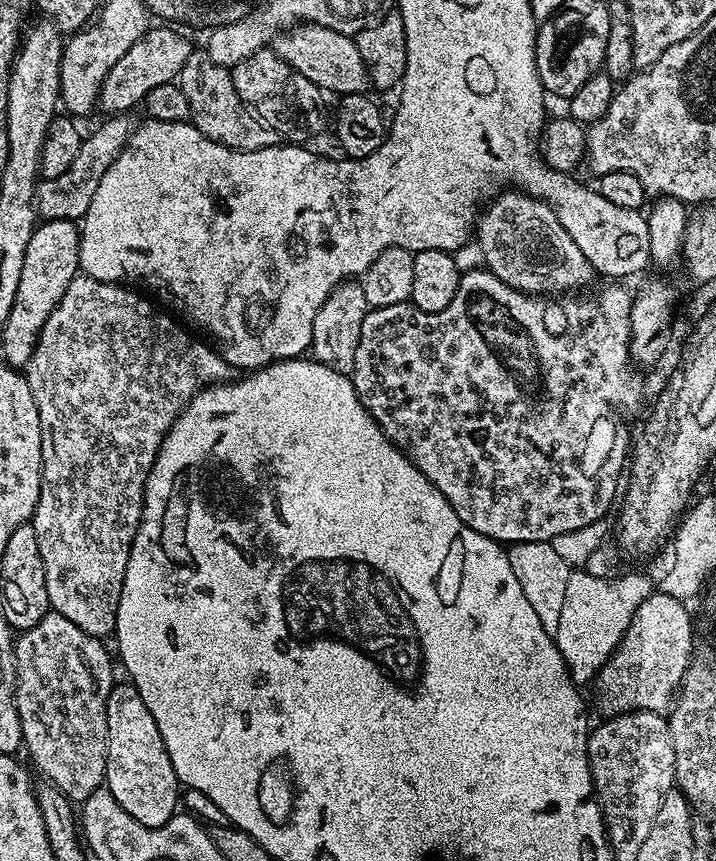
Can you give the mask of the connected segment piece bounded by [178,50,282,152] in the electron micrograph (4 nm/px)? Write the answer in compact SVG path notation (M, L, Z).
M193 50L190 58L186 58L186 66L182 66L178 83L182 94L186 94L186 102L190 102L191 124L206 134L206 138L240 152L274 148L281 143L280 133L263 124L242 102L242 98L238 98L231 71L215 64L207 51Z

